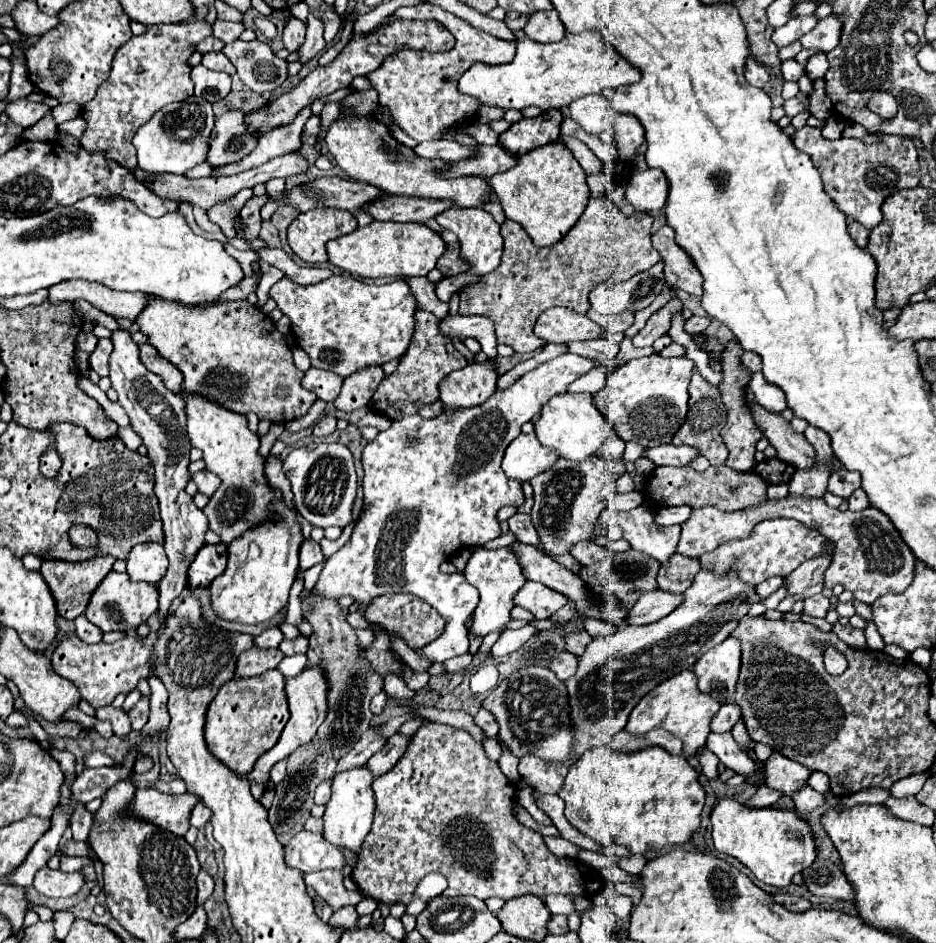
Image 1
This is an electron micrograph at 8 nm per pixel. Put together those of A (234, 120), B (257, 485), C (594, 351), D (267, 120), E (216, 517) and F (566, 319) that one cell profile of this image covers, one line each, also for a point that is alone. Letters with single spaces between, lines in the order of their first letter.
A
B E
C
D
F

